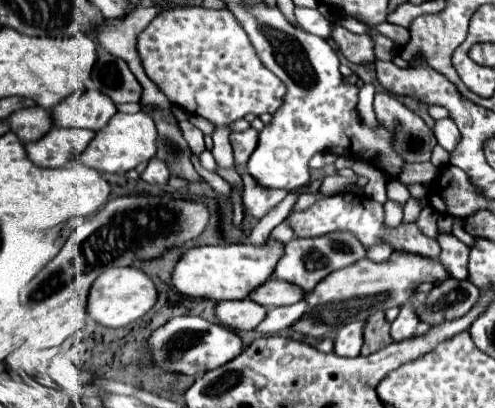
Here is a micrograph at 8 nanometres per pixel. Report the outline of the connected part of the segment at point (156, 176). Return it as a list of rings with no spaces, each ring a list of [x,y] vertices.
[[[154,157],[154,159],[148,163],[146,171],[142,173],[142,179],[144,179],[144,181],[148,181],[148,183],[158,183],[158,185],[164,185],[164,183],[168,181],[168,177],[170,177],[170,167],[168,167],[162,159],[158,159],[158,157]]]

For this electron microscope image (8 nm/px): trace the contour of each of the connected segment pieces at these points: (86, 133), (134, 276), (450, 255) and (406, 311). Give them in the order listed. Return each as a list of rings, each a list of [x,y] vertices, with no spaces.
[[[54,127],[42,139],[28,143],[26,151],[38,167],[64,167],[74,155],[78,157],[96,133],[90,129],[62,129]]]
[[[112,267],[104,271],[92,285],[88,297],[88,315],[104,327],[124,327],[152,309],[156,303],[156,287],[152,279],[136,267]]]
[[[438,231],[436,241],[440,243],[440,247],[442,247],[442,237],[444,237],[444,249],[442,249],[442,253],[440,253],[438,259],[440,259],[442,265],[450,271],[452,277],[456,277],[456,279],[466,279],[470,247],[468,247],[466,243],[462,243],[460,239],[456,239],[454,235]]]
[[[406,303],[400,309],[400,315],[390,325],[392,341],[404,341],[410,339],[412,335],[424,335],[424,331],[428,331],[428,325],[416,317],[414,307],[410,303]]]

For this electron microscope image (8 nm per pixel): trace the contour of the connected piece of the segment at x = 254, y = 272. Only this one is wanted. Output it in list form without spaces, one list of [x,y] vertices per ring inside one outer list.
[[[268,237],[266,245],[236,243],[236,245],[192,247],[176,263],[172,273],[172,283],[180,293],[188,297],[202,297],[214,301],[248,299],[250,293],[274,273],[274,267],[282,255],[284,255],[284,245],[272,237]]]

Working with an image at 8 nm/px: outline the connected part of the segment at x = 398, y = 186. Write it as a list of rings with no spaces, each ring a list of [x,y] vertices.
[[[390,181],[388,183],[388,199],[404,205],[410,199],[410,193],[408,193],[406,185],[402,185],[400,181]]]

